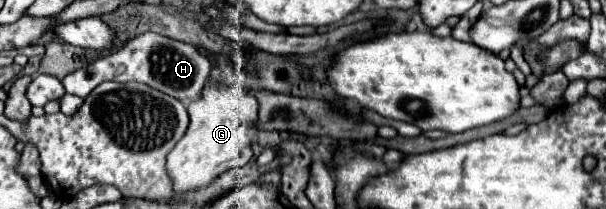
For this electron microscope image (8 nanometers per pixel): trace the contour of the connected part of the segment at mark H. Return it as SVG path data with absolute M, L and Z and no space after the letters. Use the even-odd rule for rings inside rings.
M145 32L145 34L129 40L117 52L113 52L105 58L99 58L93 64L89 64L87 68L81 68L81 70L65 76L61 82L67 90L67 94L75 94L79 98L85 98L95 86L99 86L105 80L143 82L143 84L157 88L159 92L165 92L187 104L201 96L201 92L209 80L209 72L211 72L211 62L195 46L159 36L155 32Z

